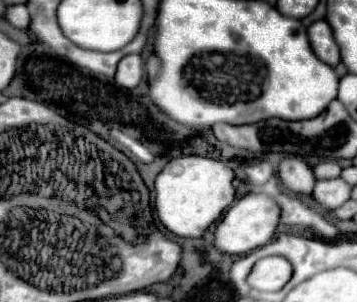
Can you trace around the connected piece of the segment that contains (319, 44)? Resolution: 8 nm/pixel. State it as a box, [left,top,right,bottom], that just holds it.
[308,21,340,65]

